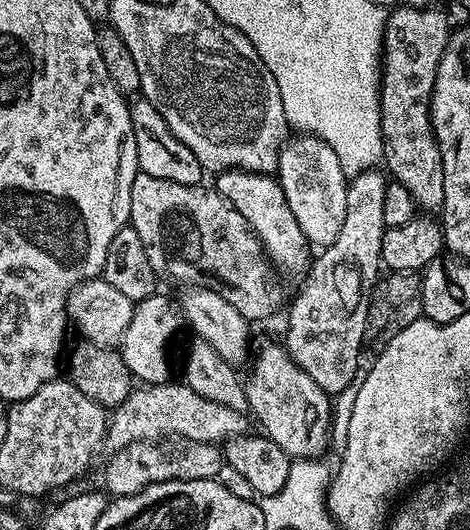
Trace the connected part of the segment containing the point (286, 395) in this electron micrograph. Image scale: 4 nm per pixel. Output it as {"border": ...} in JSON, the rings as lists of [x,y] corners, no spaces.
{"border":[[[265,341],[258,349],[256,346],[248,369],[249,377],[247,373],[244,383],[249,413],[256,424],[258,421],[262,425],[264,436],[279,443],[291,459],[320,458],[324,454],[321,452],[329,449],[330,394],[325,393],[303,367],[295,364],[284,344],[278,342],[276,345],[273,341]]]}

